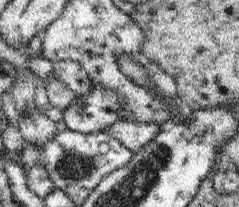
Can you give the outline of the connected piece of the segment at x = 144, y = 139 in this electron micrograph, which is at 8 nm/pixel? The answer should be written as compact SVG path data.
M121 119L114 122L106 131L126 148L138 152L144 144L152 142L158 136L161 126L158 123L140 123Z

